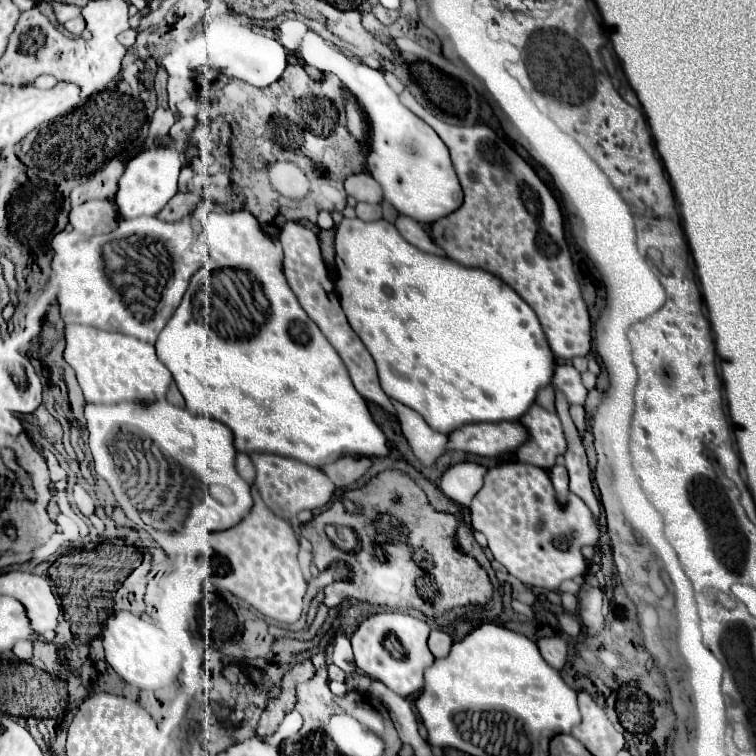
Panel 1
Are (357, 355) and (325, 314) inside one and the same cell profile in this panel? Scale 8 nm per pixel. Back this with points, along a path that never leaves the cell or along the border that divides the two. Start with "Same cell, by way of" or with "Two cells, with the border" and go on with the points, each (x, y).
Same cell, by way of (340, 337)

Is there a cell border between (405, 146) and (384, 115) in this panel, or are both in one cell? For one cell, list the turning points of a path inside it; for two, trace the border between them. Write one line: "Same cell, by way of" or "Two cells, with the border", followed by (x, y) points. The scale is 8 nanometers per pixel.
Same cell, by way of (395, 130)

